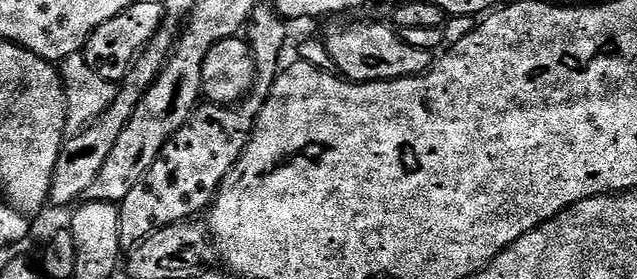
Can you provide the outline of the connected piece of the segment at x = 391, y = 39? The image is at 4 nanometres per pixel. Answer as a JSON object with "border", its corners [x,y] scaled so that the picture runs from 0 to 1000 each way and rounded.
{"border":[[[567,75],[549,104],[535,104],[513,133],[510,165],[523,215],[524,251],[542,287],[567,312],[584,308],[587,290],[659,276],[680,244],[683,215],[681,179],[645,168],[615,86],[603,90],[598,75]]]}

